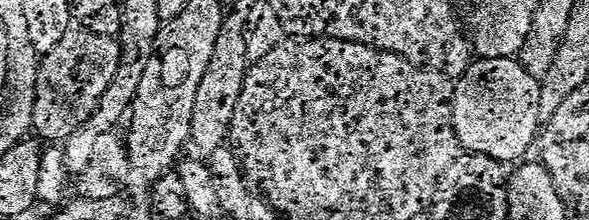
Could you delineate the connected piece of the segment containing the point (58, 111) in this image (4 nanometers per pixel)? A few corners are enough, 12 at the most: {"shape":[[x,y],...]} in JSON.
{"shape":[[78,27],[38,58],[34,128],[75,136],[101,107],[118,40]]}

